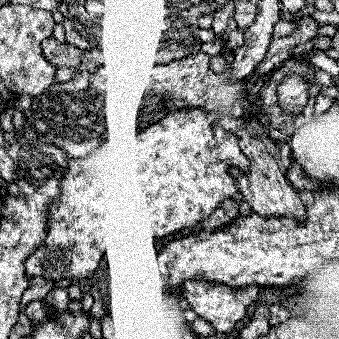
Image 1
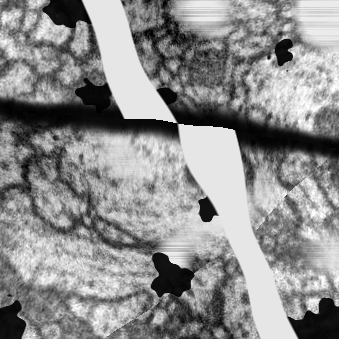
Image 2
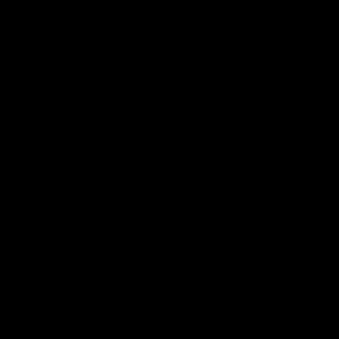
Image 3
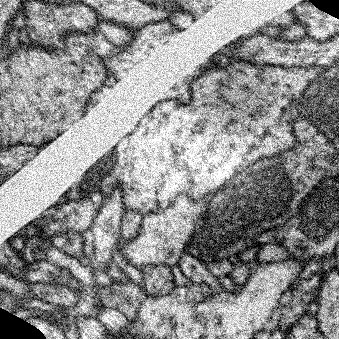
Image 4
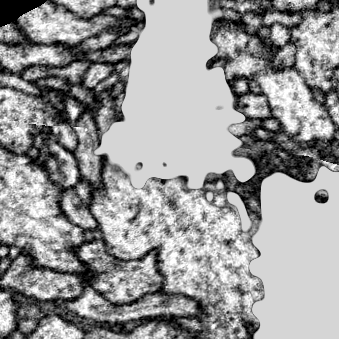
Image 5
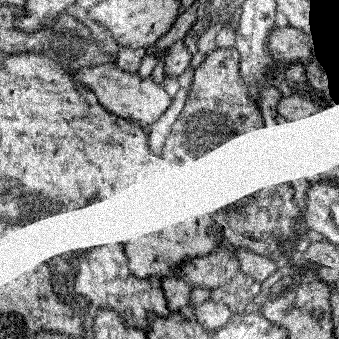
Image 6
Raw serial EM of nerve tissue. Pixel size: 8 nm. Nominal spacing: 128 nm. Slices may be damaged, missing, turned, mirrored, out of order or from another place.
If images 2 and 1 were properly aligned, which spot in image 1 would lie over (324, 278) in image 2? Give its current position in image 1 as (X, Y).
(18, 315)

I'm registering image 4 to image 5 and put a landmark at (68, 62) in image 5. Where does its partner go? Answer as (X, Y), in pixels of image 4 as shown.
(46, 262)

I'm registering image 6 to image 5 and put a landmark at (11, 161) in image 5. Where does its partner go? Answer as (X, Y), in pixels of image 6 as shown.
(261, 330)

